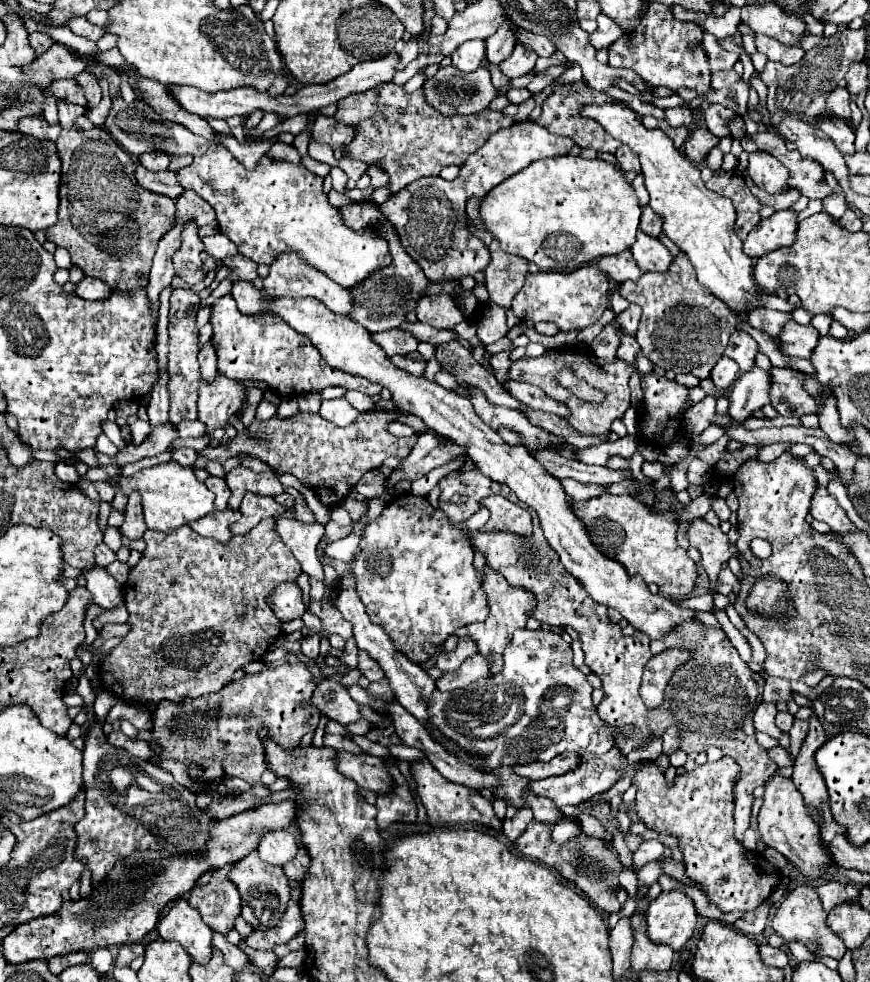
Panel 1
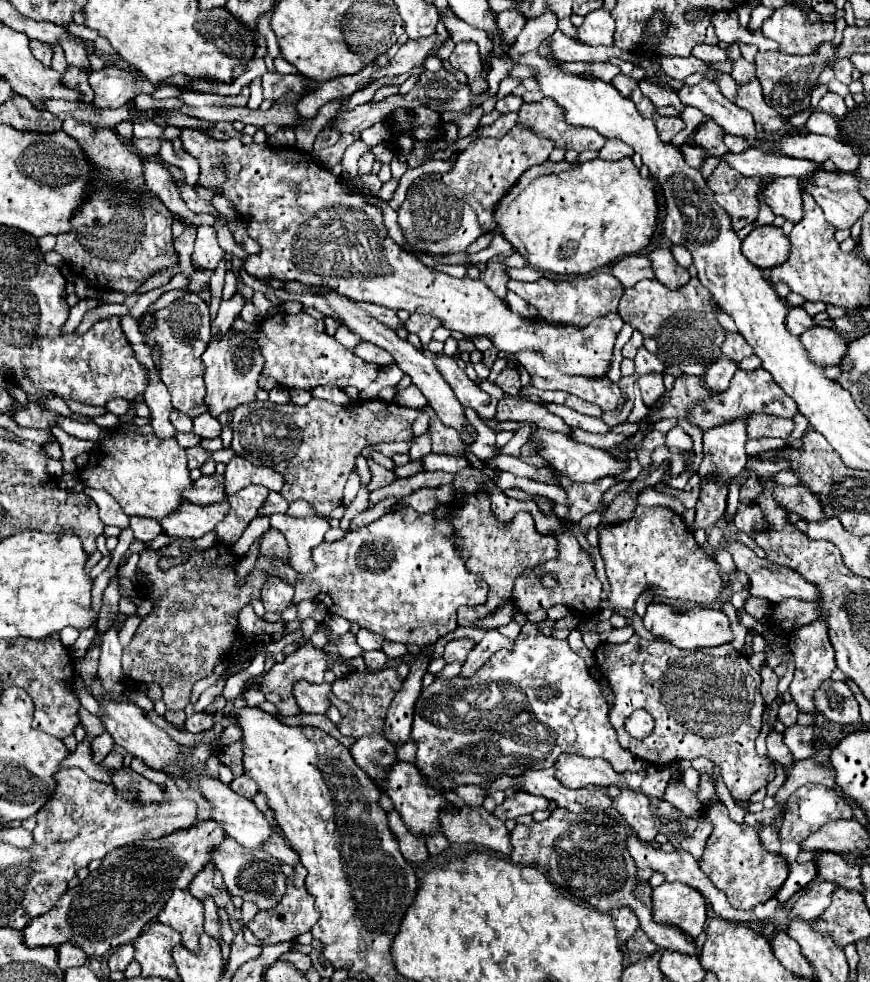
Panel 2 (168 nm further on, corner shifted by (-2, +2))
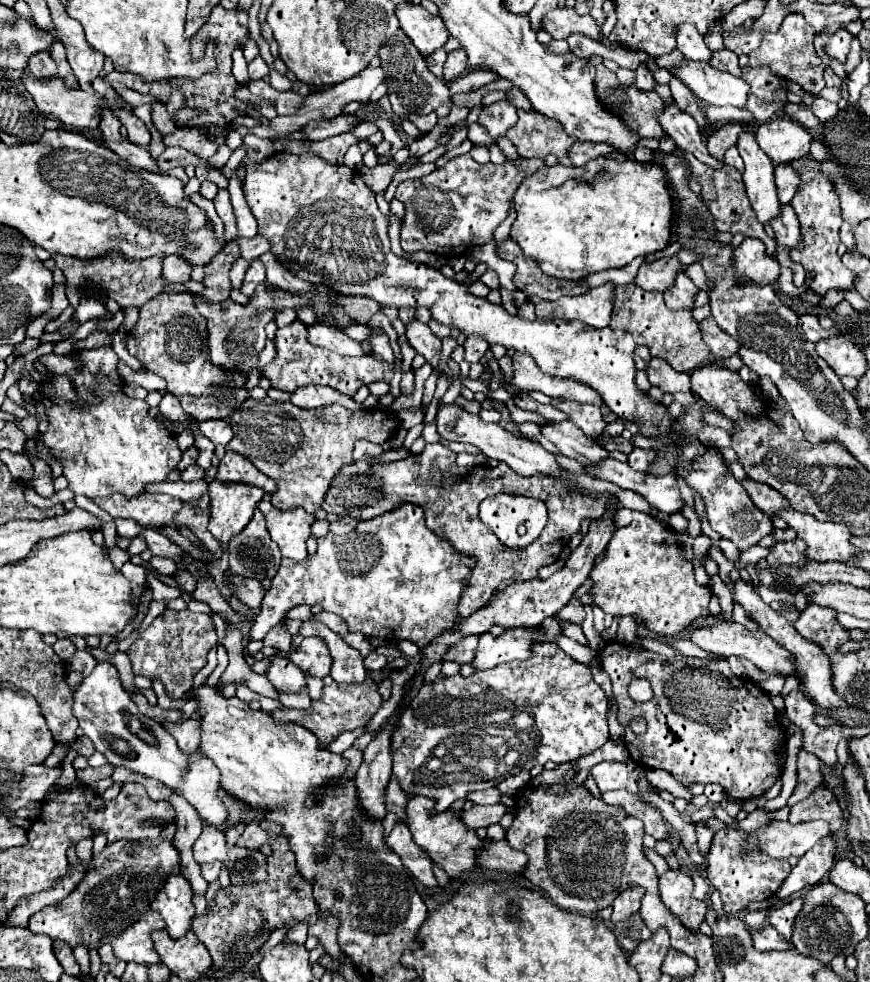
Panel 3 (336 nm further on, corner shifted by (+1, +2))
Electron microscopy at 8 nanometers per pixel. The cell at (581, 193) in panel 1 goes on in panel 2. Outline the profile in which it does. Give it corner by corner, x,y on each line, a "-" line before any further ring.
630,157
610,163
592,159
564,173
538,177
524,191
514,185
494,215
502,235
532,267
556,275
588,275
650,245
658,201
652,179
642,177

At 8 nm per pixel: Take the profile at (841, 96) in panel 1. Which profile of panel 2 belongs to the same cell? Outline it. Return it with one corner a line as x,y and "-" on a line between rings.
826,93
822,99
820,99
820,105
818,105
820,111
832,115
832,117
844,117
846,115
846,105
844,105
844,99
840,95
834,95
834,93

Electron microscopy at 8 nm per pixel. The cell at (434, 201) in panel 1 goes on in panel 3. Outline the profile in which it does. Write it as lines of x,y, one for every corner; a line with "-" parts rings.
459,155
431,175
399,183
395,197
405,205
401,225
403,251
427,251
441,257
453,257
493,241
493,231
507,217
511,199
521,181
523,171
511,159
503,165
479,165
471,155

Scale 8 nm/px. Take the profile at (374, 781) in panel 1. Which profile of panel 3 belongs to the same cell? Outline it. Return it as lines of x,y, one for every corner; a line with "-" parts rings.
413,795
407,799
407,807
405,807
405,815
407,815
407,825
411,829
413,841
431,855
431,859
441,865
449,877
459,877
461,871
469,871
475,865
475,851
479,847
483,847
483,841
477,837
477,833
473,829
467,829
465,823
461,821
461,817
457,813
441,811
437,813
433,807
437,805
435,799
425,797
425,795

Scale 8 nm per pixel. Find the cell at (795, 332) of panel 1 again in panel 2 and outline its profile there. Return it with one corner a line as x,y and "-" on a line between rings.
812,327
800,335
802,345
806,347
810,361
816,365
840,365
844,359
844,353
848,349
846,339
836,331
836,329
826,329
826,327

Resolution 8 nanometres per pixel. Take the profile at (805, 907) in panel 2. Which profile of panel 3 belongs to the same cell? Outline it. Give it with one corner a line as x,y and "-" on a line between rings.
795,897
789,903
785,903
781,909
773,909
769,911
769,923
785,937
791,939
791,931
793,931
793,923
797,913
803,907
803,897

